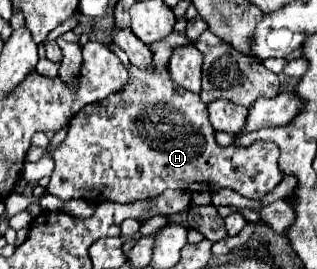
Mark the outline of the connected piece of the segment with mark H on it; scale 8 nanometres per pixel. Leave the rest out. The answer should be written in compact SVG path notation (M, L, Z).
M176 31L170 33L164 41L156 41L150 45L154 53L154 65L156 71L140 71L136 67L130 67L130 83L114 93L112 97L106 97L104 101L96 101L92 105L86 105L80 109L72 121L66 139L58 147L29 147L25 161L36 162L42 155L50 155L56 163L48 193L60 197L62 201L68 199L86 199L92 203L98 203L100 199L116 201L116 203L132 203L138 199L156 197L166 189L182 189L182 191L208 191L216 193L218 189L230 187L238 191L242 197L248 199L264 199L284 177L278 167L278 145L268 141L256 141L250 147L220 147L214 141L214 129L208 121L206 105L200 101L200 95L184 91L182 87L174 85L166 65L168 57L174 47L186 45L188 39L178 35Z

